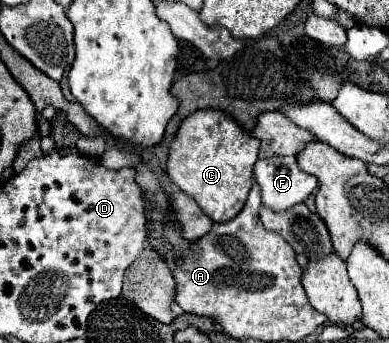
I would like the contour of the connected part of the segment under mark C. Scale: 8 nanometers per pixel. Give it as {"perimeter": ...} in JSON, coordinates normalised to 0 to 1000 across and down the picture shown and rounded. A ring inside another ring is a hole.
{"perimeter":[[[501,324],[486,335],[434,429],[429,510],[434,522],[496,574],[548,644],[599,638],[630,598],[635,563],[650,539],[650,481],[661,475],[666,411],[599,359],[578,324]]]}

